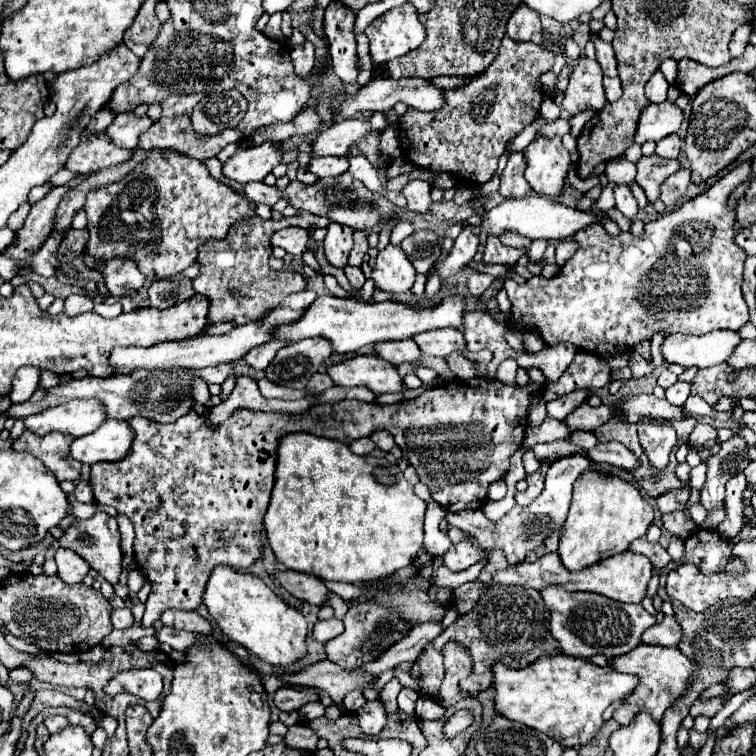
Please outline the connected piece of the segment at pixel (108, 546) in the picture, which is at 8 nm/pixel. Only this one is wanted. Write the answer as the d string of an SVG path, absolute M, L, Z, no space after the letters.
M96 512L90 520L76 520L72 526L64 530L64 536L58 542L60 546L74 550L78 556L82 556L90 564L90 568L94 568L106 582L110 582L112 586L118 584L124 552L120 548L120 530L116 518L108 516L106 512Z

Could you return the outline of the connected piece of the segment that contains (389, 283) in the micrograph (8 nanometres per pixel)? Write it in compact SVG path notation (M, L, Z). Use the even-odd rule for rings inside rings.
M388 244L382 252L378 252L376 266L372 270L372 280L374 280L374 286L382 292L404 294L412 288L416 280L416 270L408 262L400 246Z

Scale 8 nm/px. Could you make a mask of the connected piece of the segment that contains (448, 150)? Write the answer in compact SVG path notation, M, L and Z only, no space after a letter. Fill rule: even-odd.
M504 38L500 52L492 66L472 78L472 82L460 90L448 90L446 92L446 104L440 110L434 112L420 112L408 108L408 112L402 118L400 124L400 146L404 158L414 162L420 168L434 170L434 172L448 172L452 174L458 182L466 186L480 186L496 174L498 168L498 158L502 156L506 142L520 134L540 112L540 102L542 102L542 84L540 84L540 74L548 72L554 64L554 54L544 50L544 46L536 42L516 42L512 38Z

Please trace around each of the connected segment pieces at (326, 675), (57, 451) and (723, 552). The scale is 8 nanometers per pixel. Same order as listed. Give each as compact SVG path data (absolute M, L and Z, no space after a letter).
M322 660L310 666L304 666L300 672L280 676L286 684L300 684L300 686L316 686L330 694L332 701L339 706L343 713L347 713L343 699L350 690L364 690L374 678L364 676L362 672L346 672L340 666Z
M24 432L20 438L14 440L12 450L28 450L36 454L44 462L46 468L54 472L54 476L62 480L76 480L80 478L80 462L70 456L70 442L72 438L64 434L48 434L48 436L36 436L32 432Z
M694 532L686 540L684 562L698 564L702 574L714 574L722 566L722 558L730 554L734 540L724 538L718 532Z

